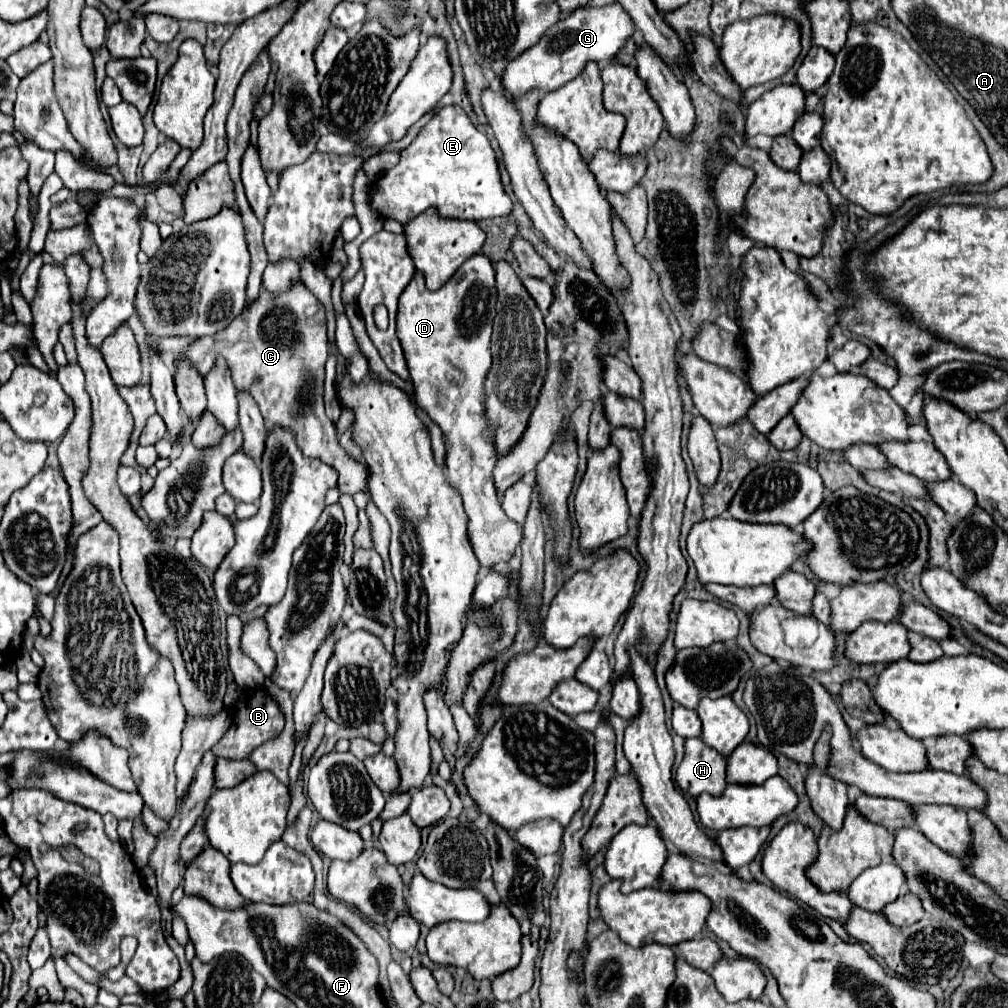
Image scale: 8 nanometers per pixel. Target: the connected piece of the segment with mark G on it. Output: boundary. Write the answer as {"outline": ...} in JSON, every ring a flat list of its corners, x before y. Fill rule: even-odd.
{"outline":[[617,2,603,8,577,8,565,20,559,20,555,26,551,26,535,46,527,48,507,64,501,76,503,88,511,100,517,100,531,90,539,90,543,94,553,92,581,74,585,62,613,62,615,54,633,36,633,32,633,20]]}

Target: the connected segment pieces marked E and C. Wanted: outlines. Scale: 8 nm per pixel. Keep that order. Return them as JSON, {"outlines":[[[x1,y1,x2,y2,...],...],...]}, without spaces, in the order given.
{"outlines":[[[445,106,435,112,399,156,399,164,371,184,369,208,383,218,393,218,405,224,427,208,435,208,441,218,473,222,481,218,509,216,513,204,501,186,495,152,487,136,471,124,461,108]],[[301,284,301,286,293,286,293,290,289,290,289,294,281,294,277,298,273,298,273,294,265,294,265,290,259,292,257,302,251,302,249,306,243,308,243,312,235,318,233,324,229,324,229,328,225,328,223,332,217,332,213,336,203,336,195,342,191,342,185,350,183,356,189,360,189,364,205,378,211,368,215,366,217,358,223,356,231,378,235,382,235,388,239,392,247,392,259,406,263,420,265,420,265,428,271,432,277,426,293,430,295,432,295,442,299,446,299,450,309,456,309,458,319,458,325,464,333,466,339,474,337,486,343,494,355,494,365,488,365,478,367,478,367,470,365,464,355,462,349,454,345,454,345,450,339,446,337,442,337,430,333,426,333,422,327,418,325,414,325,404,323,404,323,382,325,382,325,362,327,362,327,320,325,320,325,308,323,304]]]}

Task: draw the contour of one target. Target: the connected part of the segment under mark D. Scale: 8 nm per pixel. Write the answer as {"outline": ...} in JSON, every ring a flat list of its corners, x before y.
{"outline":[[475,254,437,292,429,292,423,276,415,272,413,280,399,296,396,316,396,334,411,372,415,400,445,436,447,481,461,494,463,508,469,518,469,542,479,562,489,568,497,562,509,562,515,554,517,544,521,542,521,528,515,522,525,522,531,502,531,486,525,482,515,482,503,494,503,502,499,502,493,486,497,448,495,444,489,444,489,436,495,432,485,416,483,382,491,368,489,346,495,304,497,288,493,264,487,256]]}

